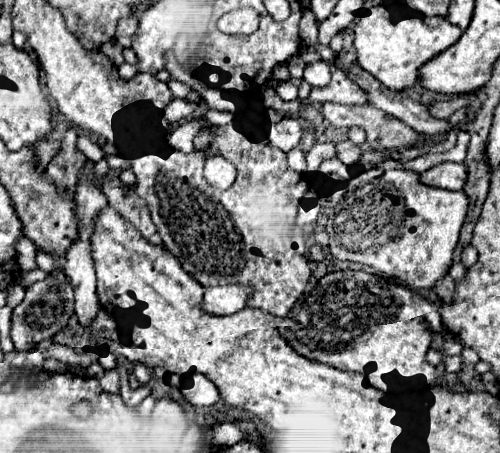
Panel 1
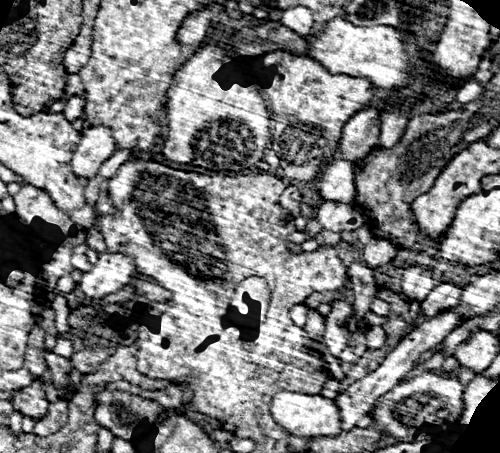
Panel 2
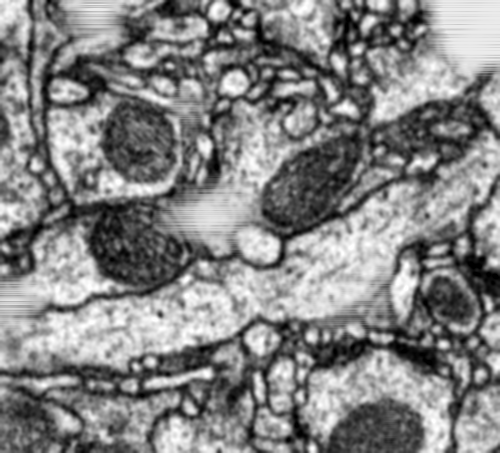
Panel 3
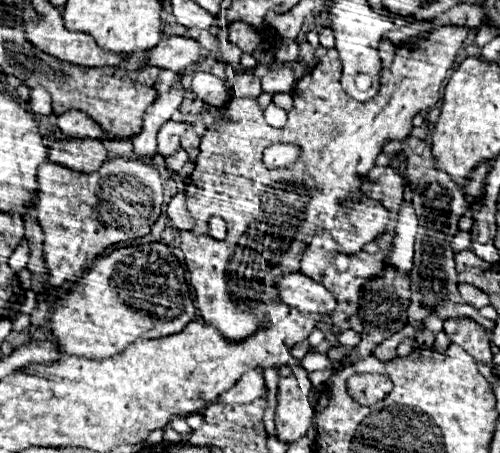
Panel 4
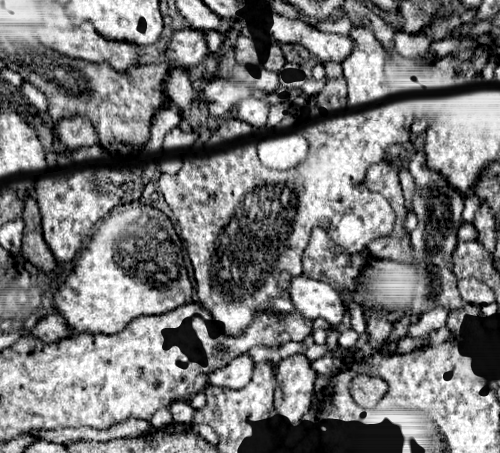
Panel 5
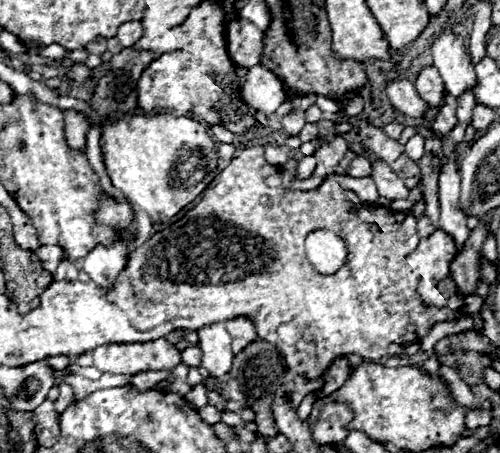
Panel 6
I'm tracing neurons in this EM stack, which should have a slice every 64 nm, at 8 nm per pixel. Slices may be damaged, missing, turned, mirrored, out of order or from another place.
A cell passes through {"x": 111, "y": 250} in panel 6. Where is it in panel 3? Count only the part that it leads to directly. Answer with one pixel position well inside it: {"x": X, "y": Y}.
{"x": 263, "y": 340}

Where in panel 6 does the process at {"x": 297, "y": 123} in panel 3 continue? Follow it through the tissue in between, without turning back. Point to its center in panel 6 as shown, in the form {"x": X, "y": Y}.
{"x": 326, "y": 253}

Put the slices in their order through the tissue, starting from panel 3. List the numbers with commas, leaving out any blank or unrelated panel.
3, 1, 4, 5, 2, 6

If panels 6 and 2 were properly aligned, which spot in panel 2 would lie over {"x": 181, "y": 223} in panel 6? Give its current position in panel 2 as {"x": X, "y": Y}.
{"x": 179, "y": 175}

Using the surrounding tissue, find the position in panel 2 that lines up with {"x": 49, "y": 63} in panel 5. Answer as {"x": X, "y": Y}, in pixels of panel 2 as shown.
{"x": 458, "y": 135}

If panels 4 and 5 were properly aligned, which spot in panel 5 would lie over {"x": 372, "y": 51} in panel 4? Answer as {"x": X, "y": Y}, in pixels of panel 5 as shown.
{"x": 377, "y": 78}

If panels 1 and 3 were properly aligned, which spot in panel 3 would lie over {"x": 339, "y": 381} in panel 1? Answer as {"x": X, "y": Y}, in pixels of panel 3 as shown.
{"x": 121, "y": 305}

